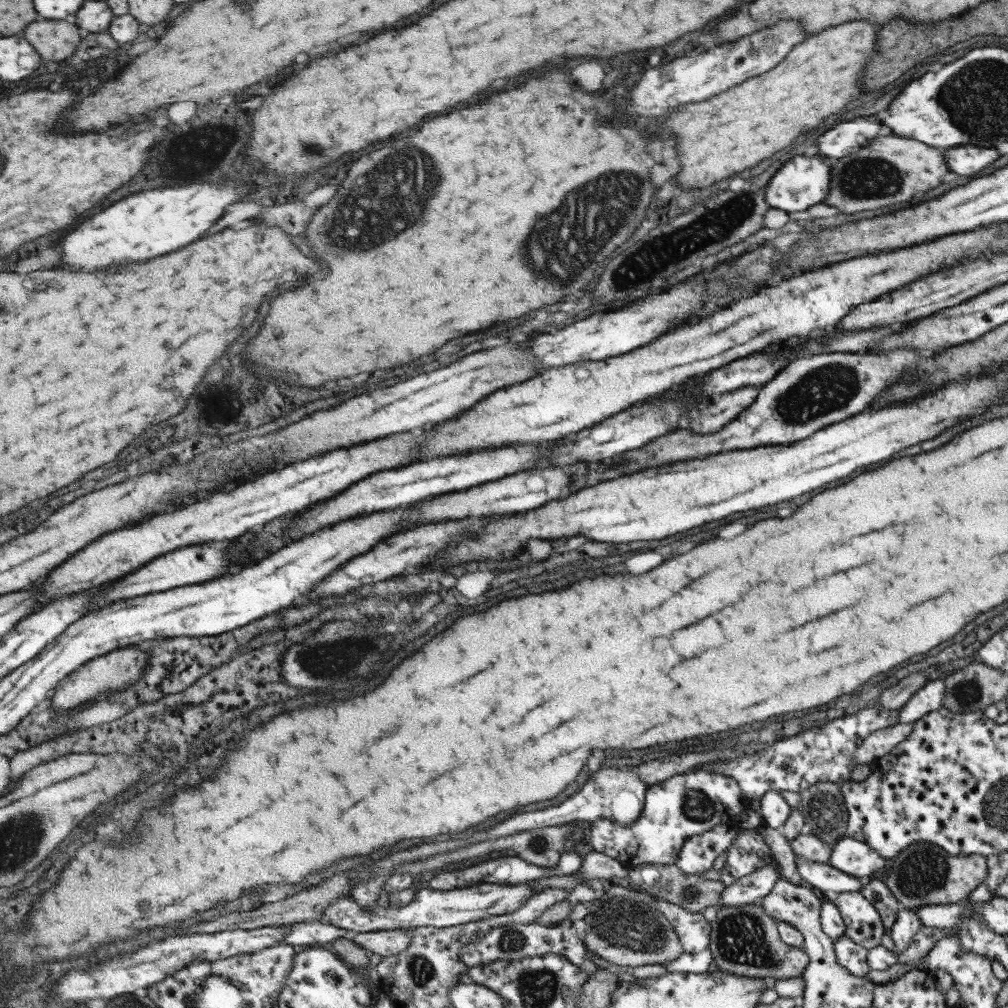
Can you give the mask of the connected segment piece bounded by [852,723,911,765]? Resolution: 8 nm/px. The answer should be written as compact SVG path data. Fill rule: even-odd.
M899 723L869 734L852 752L854 764L872 764L879 757L885 758L894 746L909 736L909 733L911 733L911 723Z

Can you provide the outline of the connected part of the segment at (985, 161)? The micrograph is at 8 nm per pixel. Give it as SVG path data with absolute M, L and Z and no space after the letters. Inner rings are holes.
M959 146L953 150L945 150L945 160L949 164L949 172L963 176L975 174L977 170L989 166L999 158L993 148L975 148L975 146Z

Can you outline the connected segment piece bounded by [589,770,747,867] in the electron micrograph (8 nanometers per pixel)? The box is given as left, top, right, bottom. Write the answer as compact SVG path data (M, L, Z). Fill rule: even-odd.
M695 770L691 774L675 774L645 789L644 805L637 820L620 825L606 818L589 823L589 840L595 852L617 860L622 865L675 865L681 845L686 838L707 832L724 824L737 828L747 804L738 784L731 777Z

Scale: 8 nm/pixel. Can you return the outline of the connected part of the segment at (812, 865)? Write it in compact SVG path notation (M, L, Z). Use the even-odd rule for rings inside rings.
M796 855L795 862L800 879L807 881L826 895L861 890L862 880L837 871L828 862L807 862Z

